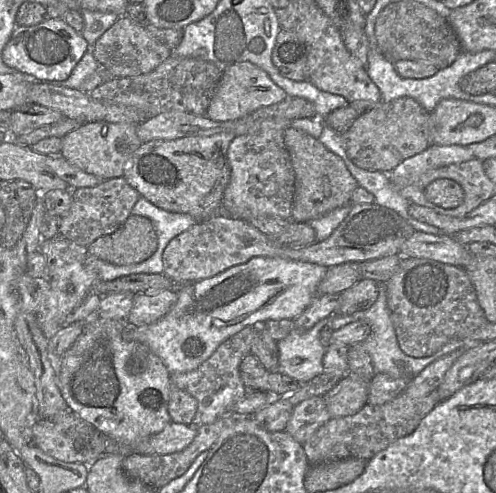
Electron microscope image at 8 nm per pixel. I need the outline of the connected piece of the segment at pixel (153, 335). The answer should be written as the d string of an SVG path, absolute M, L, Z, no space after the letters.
M254 257L211 278L183 285L177 292L177 301L162 318L145 326L135 326L128 322L122 335L126 340L146 344L162 360L169 373L191 371L206 361L221 343L245 328L256 328L269 320L294 321L318 296L318 286L327 270L326 267L312 263Z

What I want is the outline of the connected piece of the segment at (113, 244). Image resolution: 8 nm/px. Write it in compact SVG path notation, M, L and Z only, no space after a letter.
M131 214L114 233L96 239L88 249L92 256L114 265L139 264L156 255L158 236L148 218Z

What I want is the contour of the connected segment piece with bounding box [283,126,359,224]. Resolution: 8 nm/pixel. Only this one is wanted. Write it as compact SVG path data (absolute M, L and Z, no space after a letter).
M293 126L284 130L283 138L295 173L292 220L308 224L334 209L352 204L352 193L359 184L340 157L328 150L319 139Z

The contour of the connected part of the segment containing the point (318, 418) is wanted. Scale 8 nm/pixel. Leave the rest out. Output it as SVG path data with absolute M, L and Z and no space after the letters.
M312 397L292 407L285 431L302 445L329 419L324 397Z

